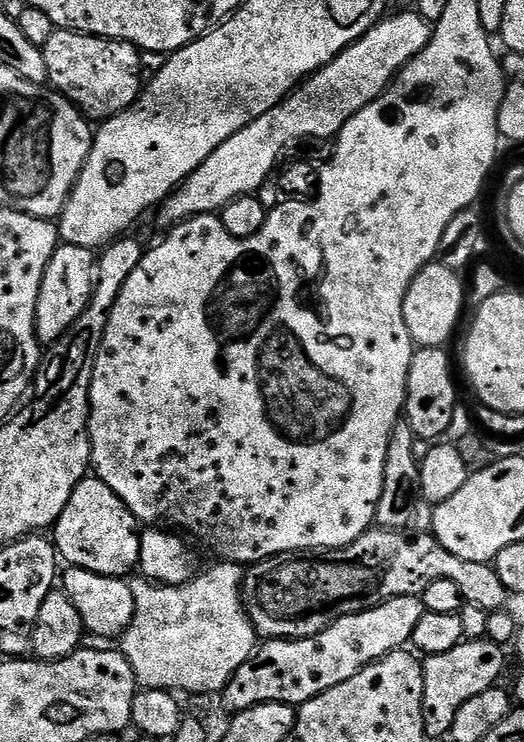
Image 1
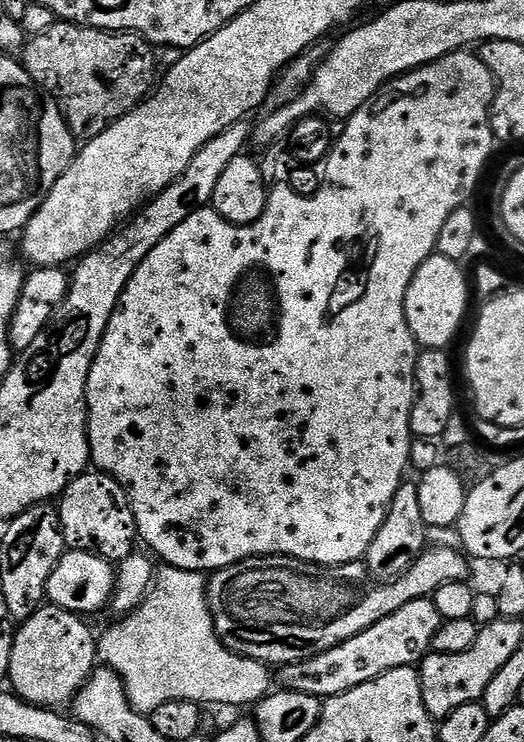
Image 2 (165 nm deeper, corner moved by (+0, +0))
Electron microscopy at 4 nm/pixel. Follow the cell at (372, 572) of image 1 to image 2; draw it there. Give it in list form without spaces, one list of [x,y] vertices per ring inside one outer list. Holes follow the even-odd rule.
[[[432,546],[420,555],[418,562],[414,562],[406,574],[368,592],[370,577],[367,563],[336,564],[333,568],[326,568],[323,564],[289,560],[287,556],[265,556],[211,573],[207,581],[208,604],[212,608],[212,621],[218,638],[236,656],[244,656],[269,666],[301,664],[362,634],[362,630],[382,622],[382,618],[402,610],[402,606],[415,600],[429,599],[442,586],[455,580],[464,580],[468,572],[467,562],[463,551]]]

